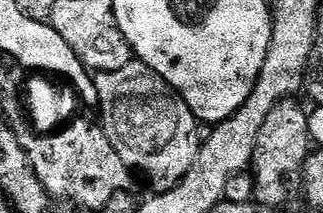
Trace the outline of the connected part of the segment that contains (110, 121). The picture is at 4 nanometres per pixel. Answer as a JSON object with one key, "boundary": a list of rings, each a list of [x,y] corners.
{"boundary":[[[139,60],[126,64],[126,68],[118,68],[118,72],[97,73],[94,78],[98,92],[98,111],[100,110],[99,125],[104,128],[106,140],[110,140],[114,152],[122,156],[129,170],[145,174],[152,181],[152,190],[159,192],[174,188],[180,179],[190,172],[190,164],[194,164],[194,156],[198,156],[202,141],[202,130],[198,125],[194,112],[179,94],[162,80],[148,65]]]}

